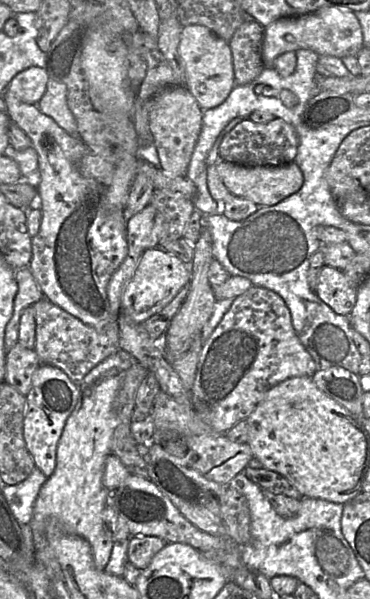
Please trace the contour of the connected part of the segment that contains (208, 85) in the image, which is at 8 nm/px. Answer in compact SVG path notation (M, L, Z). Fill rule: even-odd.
M188 25L182 28L178 52L185 72L184 85L199 106L206 110L222 104L236 85L228 42L204 26Z

